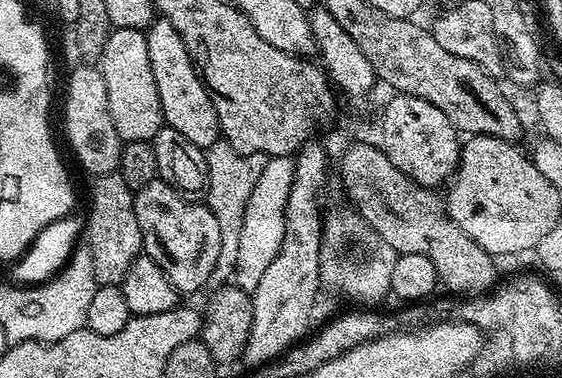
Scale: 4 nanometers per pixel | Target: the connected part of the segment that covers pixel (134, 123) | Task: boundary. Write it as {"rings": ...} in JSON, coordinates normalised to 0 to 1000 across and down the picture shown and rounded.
{"rings":[[[244,74],[199,77],[185,132],[174,148],[173,172],[187,212],[187,243],[194,243],[194,307],[201,307],[201,339],[208,339],[208,360],[221,376],[274,370],[294,325],[279,212],[272,212],[272,180],[265,169],[260,87]]]}

